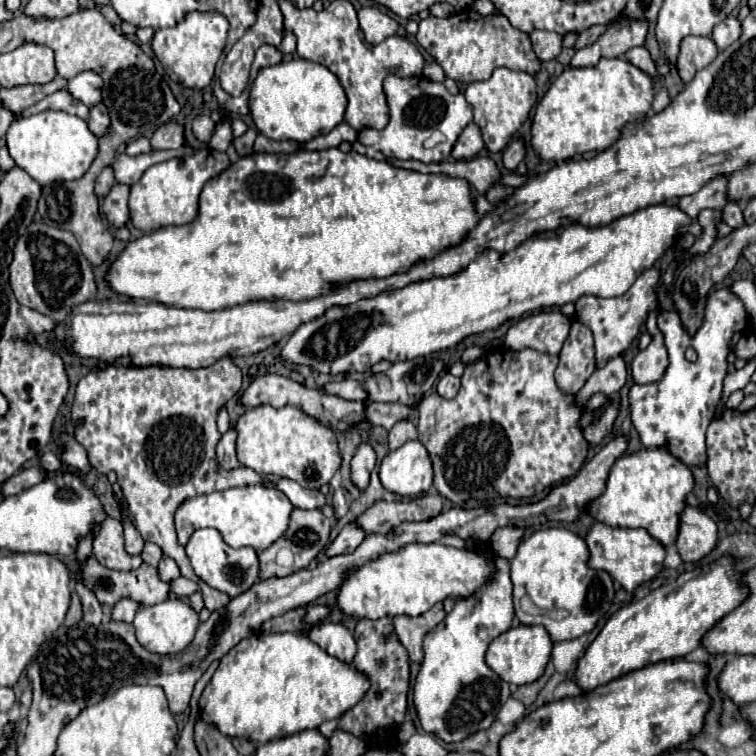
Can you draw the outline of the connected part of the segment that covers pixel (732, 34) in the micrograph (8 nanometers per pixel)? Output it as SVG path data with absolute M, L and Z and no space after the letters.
M727 16L721 24L715 26L711 38L715 40L717 48L723 50L723 48L727 48L729 44L733 44L739 36L741 36L741 22L739 22L735 16Z

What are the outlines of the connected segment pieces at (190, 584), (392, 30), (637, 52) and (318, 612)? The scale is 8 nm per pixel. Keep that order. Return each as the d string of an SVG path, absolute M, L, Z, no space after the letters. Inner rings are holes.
M183 576L171 582L171 592L173 592L175 596L191 596L191 594L197 592L197 590L199 590L197 582L187 580L187 578L183 578Z
M361 8L359 10L359 24L363 30L363 36L369 44L379 44L389 36L397 34L397 20L393 20L391 16L383 14L377 8Z
M639 46L639 48L631 48L631 50L627 50L627 52L623 54L623 58L625 58L627 62L631 62L633 66L641 68L643 72L647 72L653 80L657 80L655 64L653 64L653 60L651 60L651 56L649 56L649 52L647 52L645 46Z
M315 604L315 606L309 606L307 616L305 616L305 622L307 622L309 626L315 626L315 624L323 622L329 614L331 614L331 608L329 608L329 606L319 606L319 604Z

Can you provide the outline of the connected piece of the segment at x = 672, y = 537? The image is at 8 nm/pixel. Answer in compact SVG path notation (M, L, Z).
M667 446L641 448L635 454L621 456L609 474L605 492L589 504L589 514L609 526L645 528L655 540L665 546L675 544L679 518L687 506L687 496L695 488L693 472Z

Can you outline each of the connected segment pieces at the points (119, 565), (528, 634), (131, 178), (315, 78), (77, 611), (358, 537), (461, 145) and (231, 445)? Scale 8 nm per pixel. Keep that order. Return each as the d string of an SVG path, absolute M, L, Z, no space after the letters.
M107 518L99 536L93 540L93 556L111 570L135 570L141 566L141 556L125 552L123 526L119 520Z
M519 624L515 628L509 628L489 644L487 664L509 684L517 684L517 686L531 684L543 674L551 656L551 648L553 648L553 640L543 626Z
M185 146L185 148L179 148L179 150L159 150L159 152L149 152L149 154L141 154L141 156L119 154L117 160L113 162L115 178L117 178L119 184L133 186L149 166L163 162L163 160L169 160L169 158L175 158L175 156L185 156L185 154L191 154L191 152L193 152L193 148Z
M293 58L271 68L263 68L251 88L251 116L257 130L271 140L309 142L315 136L329 134L343 122L347 96L339 78L325 66L303 58Z
M73 592L71 594L71 606L69 606L69 612L65 618L65 626L74 627L79 623L79 620L81 620L81 602L79 602L79 596Z
M347 524L339 536L333 540L333 544L327 548L327 556L337 556L337 554L351 554L367 536L367 532L359 524Z
M471 122L465 126L465 130L459 134L455 146L453 146L453 152L451 156L455 160L469 160L469 158L475 158L479 152L483 150L483 138L481 138L481 132L479 128Z
M229 428L219 444L217 444L217 460L219 464L225 468L225 470L233 470L233 468L239 468L239 460L235 456L235 438L237 438L237 430L235 428Z

